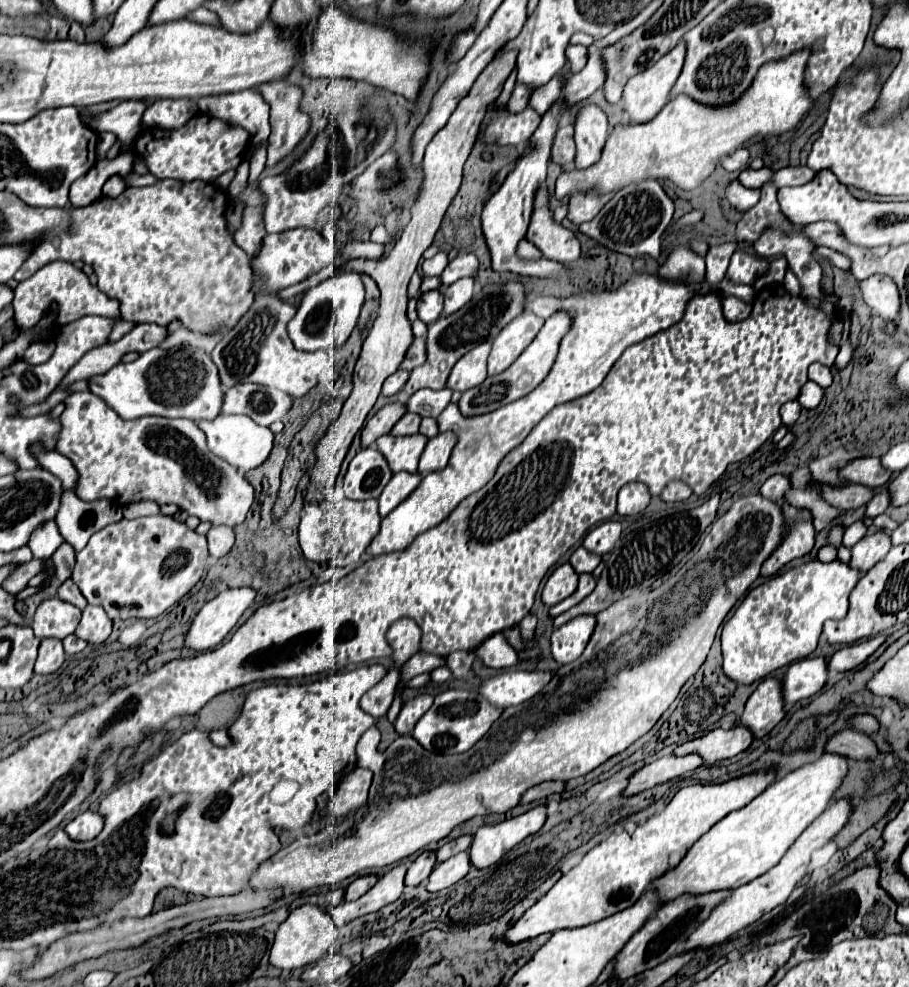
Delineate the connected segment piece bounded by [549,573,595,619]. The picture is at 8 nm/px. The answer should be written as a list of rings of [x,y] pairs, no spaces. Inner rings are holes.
[[[587,573],[579,575],[579,587],[577,587],[577,591],[575,591],[571,597],[567,597],[565,601],[561,601],[559,605],[551,607],[551,609],[549,609],[549,617],[555,619],[555,615],[561,615],[561,613],[569,611],[569,609],[575,607],[577,603],[581,603],[593,589],[595,589],[595,579],[593,579],[593,575],[587,575]]]

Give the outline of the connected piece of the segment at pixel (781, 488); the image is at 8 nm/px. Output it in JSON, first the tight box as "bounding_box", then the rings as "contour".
{"bounding_box":[761,475,791,501],"contour":[[[773,475],[773,477],[769,477],[765,483],[763,483],[763,487],[761,487],[761,495],[763,497],[767,497],[767,499],[771,499],[771,501],[783,501],[783,493],[789,489],[791,485],[789,485],[789,479],[787,477],[783,477],[783,475]]]}

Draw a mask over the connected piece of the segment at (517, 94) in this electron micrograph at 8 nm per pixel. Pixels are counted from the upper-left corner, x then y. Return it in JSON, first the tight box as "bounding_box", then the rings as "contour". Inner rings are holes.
{"bounding_box":[507,85,529,113],"contour":[[[523,85],[515,87],[509,101],[507,101],[507,111],[509,113],[521,113],[527,107],[527,97],[529,97],[529,93],[527,93],[527,89]]]}

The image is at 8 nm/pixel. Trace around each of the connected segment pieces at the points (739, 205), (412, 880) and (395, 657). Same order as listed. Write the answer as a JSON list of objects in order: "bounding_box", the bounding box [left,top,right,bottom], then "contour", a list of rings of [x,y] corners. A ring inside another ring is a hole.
[{"bounding_box":[727,181,759,211],"contour":[[[733,181],[727,187],[727,197],[735,209],[745,211],[745,209],[751,209],[758,202],[759,189],[747,189],[739,181]]]},{"bounding_box":[405,851,435,885],"contour":[[[423,851],[413,863],[411,867],[407,869],[407,875],[405,875],[405,885],[419,885],[423,883],[429,873],[433,871],[433,865],[435,865],[435,853],[433,851]]]},{"bounding_box":[387,619,419,669],"contour":[[[399,619],[395,621],[395,625],[391,625],[391,629],[387,631],[387,643],[391,645],[393,653],[391,653],[391,661],[395,669],[401,669],[409,657],[413,657],[415,653],[419,653],[419,625],[415,625],[415,621]]]}]

